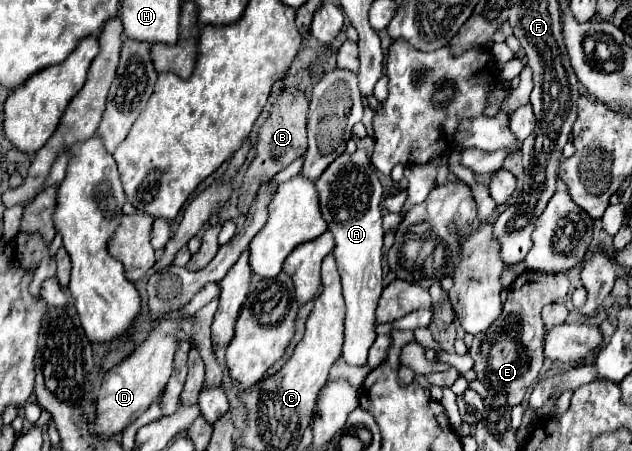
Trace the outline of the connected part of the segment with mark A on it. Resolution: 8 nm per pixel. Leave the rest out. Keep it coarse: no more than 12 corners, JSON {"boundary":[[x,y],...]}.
{"boundary":[[366,151],[316,179],[364,365],[382,293],[382,185]]}

